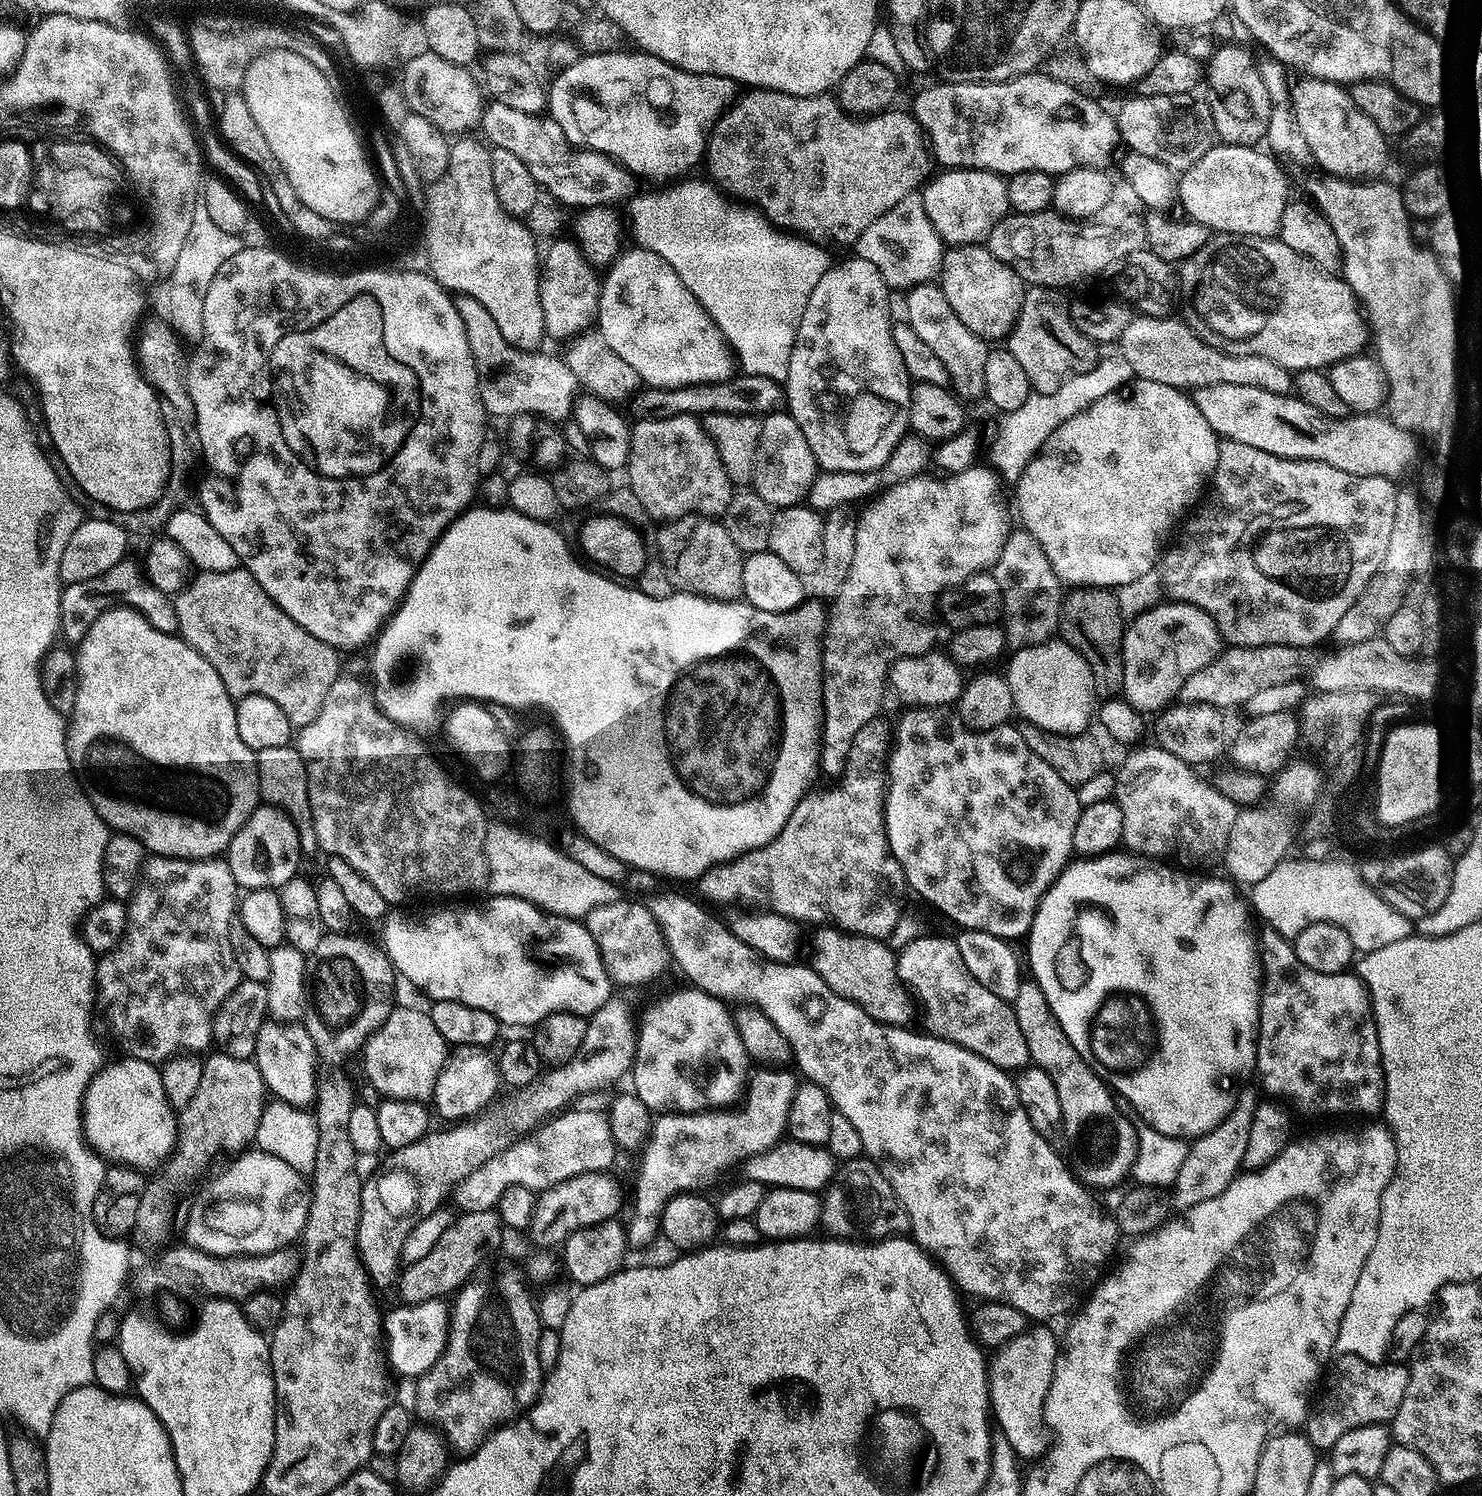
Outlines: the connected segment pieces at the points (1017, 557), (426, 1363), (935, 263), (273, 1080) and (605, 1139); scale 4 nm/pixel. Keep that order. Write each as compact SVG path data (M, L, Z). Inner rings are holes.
M1023 530L1009 531L1002 554L998 554L998 562L990 571L1002 590L1002 627L1007 647L1029 648L1053 639L1060 627L1062 585L1036 539Z
M447 1299L427 1300L417 1304L401 1303L392 1313L383 1317L386 1337L386 1355L391 1371L411 1378L419 1378L430 1366L434 1366L437 1358L444 1353L444 1345L448 1343L448 1322L450 1304Z
M919 191L906 194L902 202L890 206L890 210L878 218L876 228L882 232L862 230L854 245L854 252L859 259L878 266L878 274L882 274L889 289L911 290L939 277L946 245L934 230L930 218L926 218L924 198Z
M265 1019L264 1025L258 1030L254 1063L262 1074L265 1089L275 1099L297 1106L308 1106L315 1101L318 1061L314 1042L303 1023Z
M588 1108L572 1111L564 1110L553 1115L547 1122L532 1130L537 1132L529 1131L525 1140L516 1140L509 1148L501 1147L496 1155L478 1166L474 1174L456 1185L454 1201L460 1207L459 1211L493 1211L508 1186L528 1187L530 1191L539 1194L544 1189L552 1188L558 1182L566 1182L578 1174L611 1169L618 1149L607 1115L603 1111L591 1112Z

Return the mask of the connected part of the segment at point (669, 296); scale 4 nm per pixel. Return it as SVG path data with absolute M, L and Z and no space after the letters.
M639 246L633 247L633 252L628 251L614 264L610 269L610 276L604 276L602 287L600 290L600 315L598 317L599 335L605 344L610 346L610 350L614 350L614 354L618 354L618 358L624 359L630 366L634 366L634 370L638 370L641 381L645 385L654 388L685 388L691 384L717 384L723 380L731 380L737 371L738 364L734 359L732 345L722 334L722 330L712 319L708 311L700 305L700 300L694 298L694 294L690 294L690 290L686 286L686 282L682 282L682 278L678 278L678 270L674 270L674 266L670 266L670 262L666 262L666 258L662 258L658 254L654 254L648 248Z

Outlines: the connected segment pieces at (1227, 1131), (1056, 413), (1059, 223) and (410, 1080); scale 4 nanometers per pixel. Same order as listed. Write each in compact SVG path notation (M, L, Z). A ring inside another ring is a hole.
M1251 1086L1241 1088L1240 1097L1230 1114L1222 1118L1220 1125L1213 1132L1195 1137L1189 1143L1186 1162L1182 1162L1182 1170L1178 1170L1178 1178L1170 1196L1173 1205L1181 1204L1181 1209L1187 1210L1198 1206L1198 1202L1218 1198L1218 1194L1222 1194L1222 1190L1226 1190L1230 1182L1236 1179L1244 1163L1246 1141L1250 1138L1250 1122L1254 1122L1257 1103L1258 1097Z
M1113 354L1105 358L1097 359L1094 370L1086 370L1086 374L1071 376L1069 380L1064 380L1054 394L1042 394L1041 392L1031 392L1018 406L1018 410L1005 412L999 417L1000 429L996 432L996 437L992 440L992 461L991 467L995 469L1001 477L1015 478L1020 476L1022 470L1035 456L1046 438L1050 436L1062 424L1074 414L1086 410L1098 398L1106 398L1106 394L1116 392L1124 384L1133 379L1132 367L1126 358L1119 354Z
M1116 182L1110 200L1098 214L1085 220L1069 220L1055 210L1009 214L990 230L986 247L998 262L1006 262L1010 270L1017 272L1025 285L1065 290L1071 284L1080 284L1106 271L1112 263L1123 261L1132 252L1141 251L1145 247L1145 211L1134 187L1127 182Z
M393 1007L380 1029L364 1043L364 1072L367 1083L379 1090L381 1097L390 1100L431 1101L438 1074L446 1062L450 1046L438 1034L427 1011L420 1008Z

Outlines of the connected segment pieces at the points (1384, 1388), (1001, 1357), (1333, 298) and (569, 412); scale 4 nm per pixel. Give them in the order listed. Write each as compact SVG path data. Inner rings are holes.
M1337 1355L1327 1380L1328 1389L1321 1394L1317 1404L1315 1401L1306 1421L1308 1441L1317 1450L1330 1450L1334 1442L1342 1438L1342 1434L1358 1430L1358 1426L1387 1425L1391 1422L1398 1414L1398 1406L1402 1406L1402 1398L1406 1394L1408 1370L1400 1362L1371 1364L1366 1362L1366 1358Z
M1028 1326L1012 1340L1006 1341L995 1349L996 1357L991 1357L988 1370L988 1403L995 1427L1006 1434L1006 1442L1016 1451L1021 1461L1034 1462L1048 1450L1050 1433L1044 1422L1044 1403L1050 1390L1050 1382L1054 1378L1056 1357L1058 1355L1058 1336L1048 1326Z
M1229 232L1213 235L1197 253L1194 253L1192 257L1179 265L1178 292L1179 295L1180 292L1184 295L1185 314L1183 313L1183 315L1186 317L1188 327L1193 328L1210 346L1235 356L1254 354L1258 358L1270 358L1270 362L1278 362L1278 366L1287 368L1293 374L1304 368L1324 370L1340 360L1345 360L1351 356L1359 356L1365 351L1364 343L1369 343L1370 340L1370 328L1366 323L1365 313L1362 311L1356 296L1352 293L1351 286L1339 275L1319 271L1315 264L1310 263L1302 254L1298 254L1298 250L1290 250L1290 246L1286 246L1278 238L1243 236L1242 234L1230 234Z
M457 295L454 303L470 342L476 375L480 377L480 399L489 417L532 415L540 416L536 418L544 422L561 422L573 415L578 385L567 359L547 356L544 350L513 348L502 338L498 322L490 318L490 310L474 296Z

